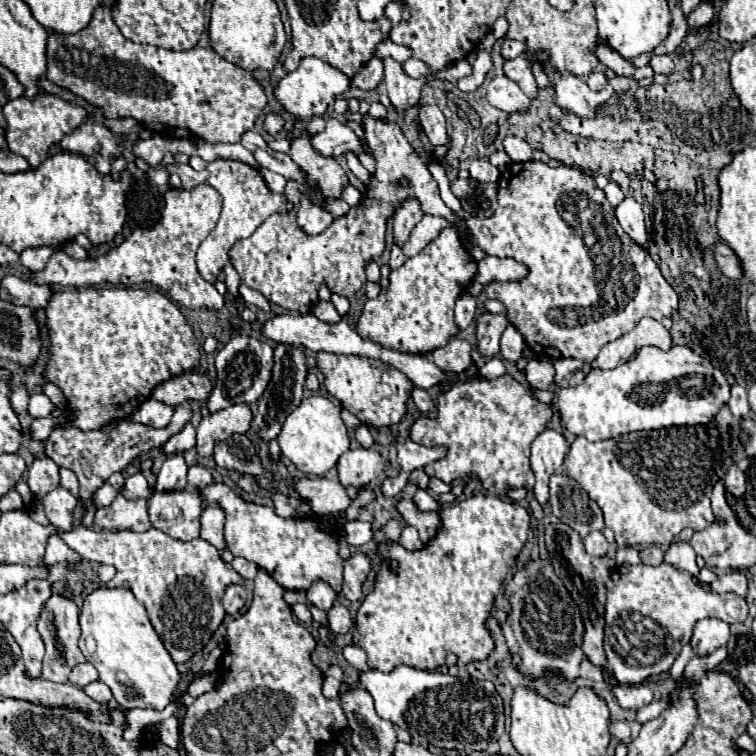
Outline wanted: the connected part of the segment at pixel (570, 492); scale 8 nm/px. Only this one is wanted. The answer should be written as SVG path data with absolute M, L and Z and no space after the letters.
M568 475L550 477L550 505L552 513L572 529L586 537L590 531L602 531L604 519L596 503L590 505L588 493Z

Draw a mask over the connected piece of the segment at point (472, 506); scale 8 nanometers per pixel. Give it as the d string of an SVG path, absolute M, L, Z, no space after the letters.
M478 493L442 509L440 529L420 551L408 551L398 543L380 541L376 555L382 557L382 569L376 573L374 591L360 603L352 629L352 643L366 651L368 667L384 673L390 673L396 665L434 671L444 665L448 653L454 653L464 665L488 659L494 651L494 637L486 627L486 619L490 617L494 597L528 539L528 531L530 513L526 507L516 501Z

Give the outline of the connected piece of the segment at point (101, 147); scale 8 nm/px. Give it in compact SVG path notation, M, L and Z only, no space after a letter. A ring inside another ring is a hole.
M90 121L74 129L70 135L66 135L60 141L60 147L70 153L78 153L78 155L96 159L95 167L103 175L110 173L111 165L122 153L120 135L112 133L104 125L96 125Z

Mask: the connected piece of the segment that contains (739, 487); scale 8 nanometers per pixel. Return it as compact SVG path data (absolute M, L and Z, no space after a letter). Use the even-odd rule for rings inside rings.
M732 465L732 469L728 469L728 473L724 477L724 485L734 497L742 497L744 491L746 491L746 475L744 475L744 471L740 471L738 465Z

